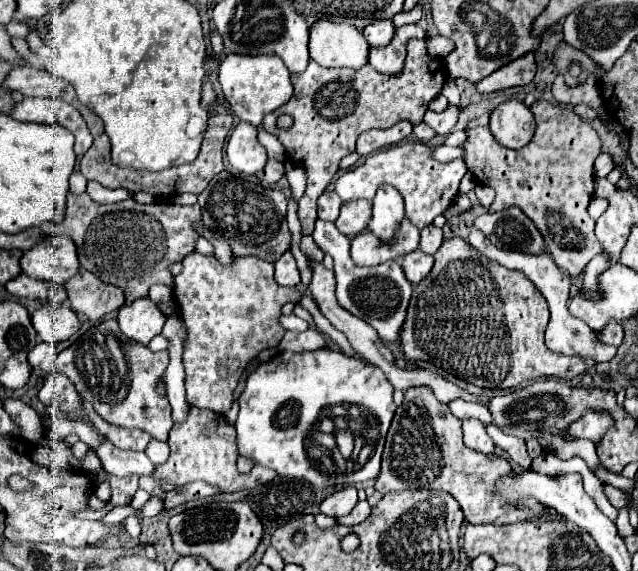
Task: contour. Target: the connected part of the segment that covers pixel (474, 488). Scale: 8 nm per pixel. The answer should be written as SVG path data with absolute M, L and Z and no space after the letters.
M409 388L405 392L405 402L399 406L399 410L395 412L395 418L391 422L389 434L387 434L387 442L385 442L385 450L383 450L383 460L381 460L381 472L377 476L375 482L375 490L379 494L387 494L387 492L399 492L399 490L419 490L419 488L427 488L427 490L443 490L447 494L451 494L457 502L459 508L465 516L467 522L471 524L515 524L515 522L523 522L523 520L535 520L541 518L545 508L537 502L537 500L519 500L515 502L507 502L497 494L497 480L501 476L509 476L513 472L511 464L505 458L489 458L489 456L481 456L477 452L471 452L465 448L463 444L463 430L461 430L461 420L455 418L447 404L441 404L435 394L431 392L431 388Z

